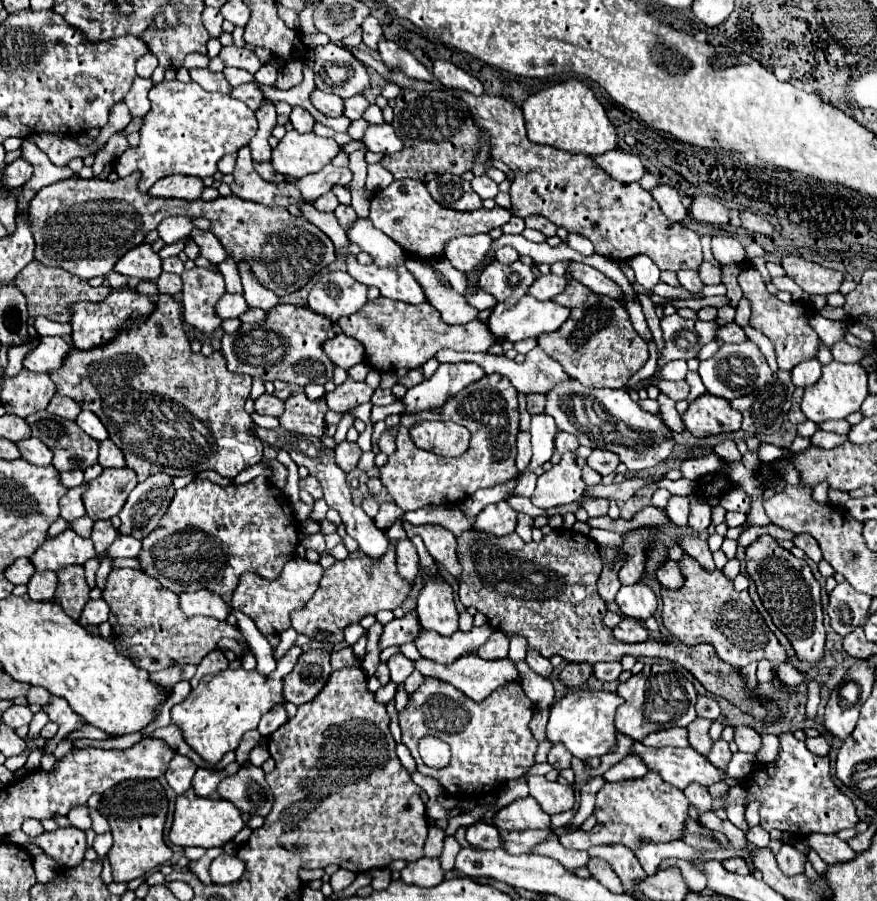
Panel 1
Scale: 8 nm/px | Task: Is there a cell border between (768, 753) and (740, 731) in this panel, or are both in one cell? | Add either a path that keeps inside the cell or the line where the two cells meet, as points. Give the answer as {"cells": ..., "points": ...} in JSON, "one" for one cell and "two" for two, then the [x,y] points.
{"cells":"two","points":[[756,755],[759,754],[759,750],[761,750],[762,746],[762,738],[760,736],[760,733]]}

